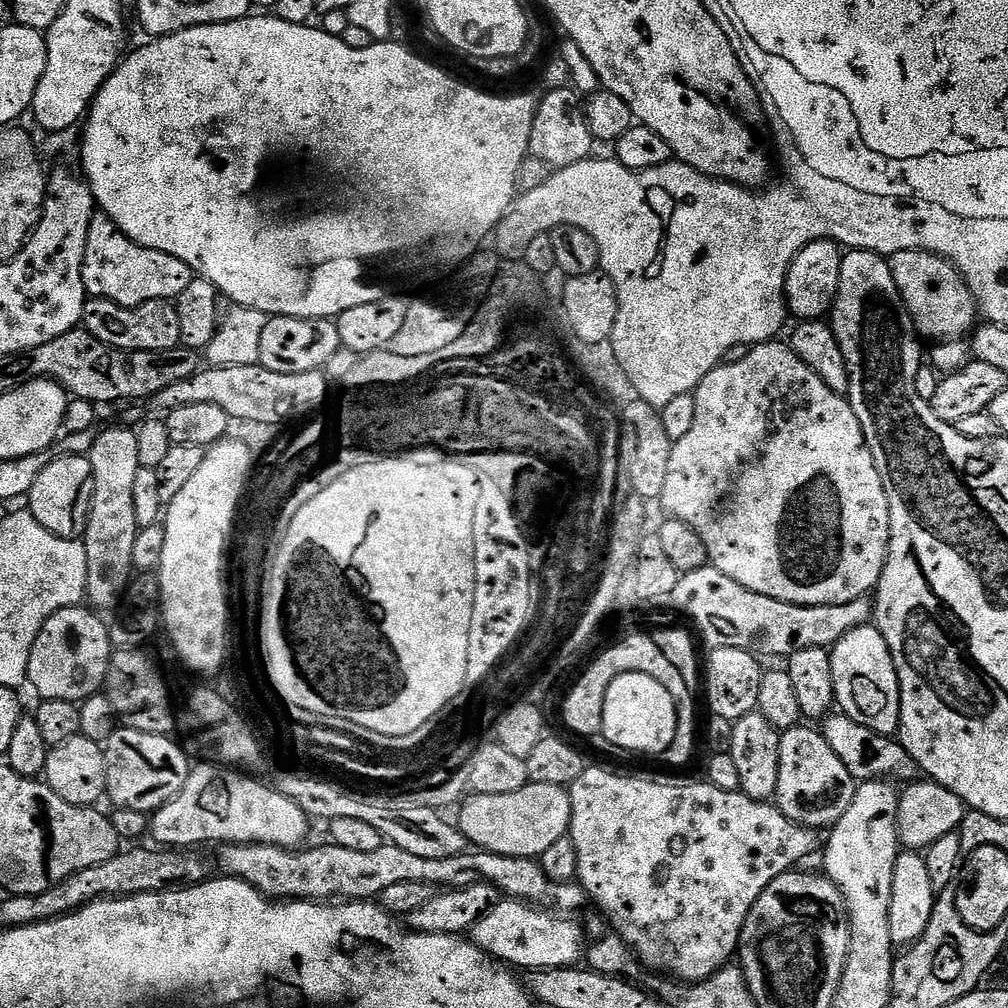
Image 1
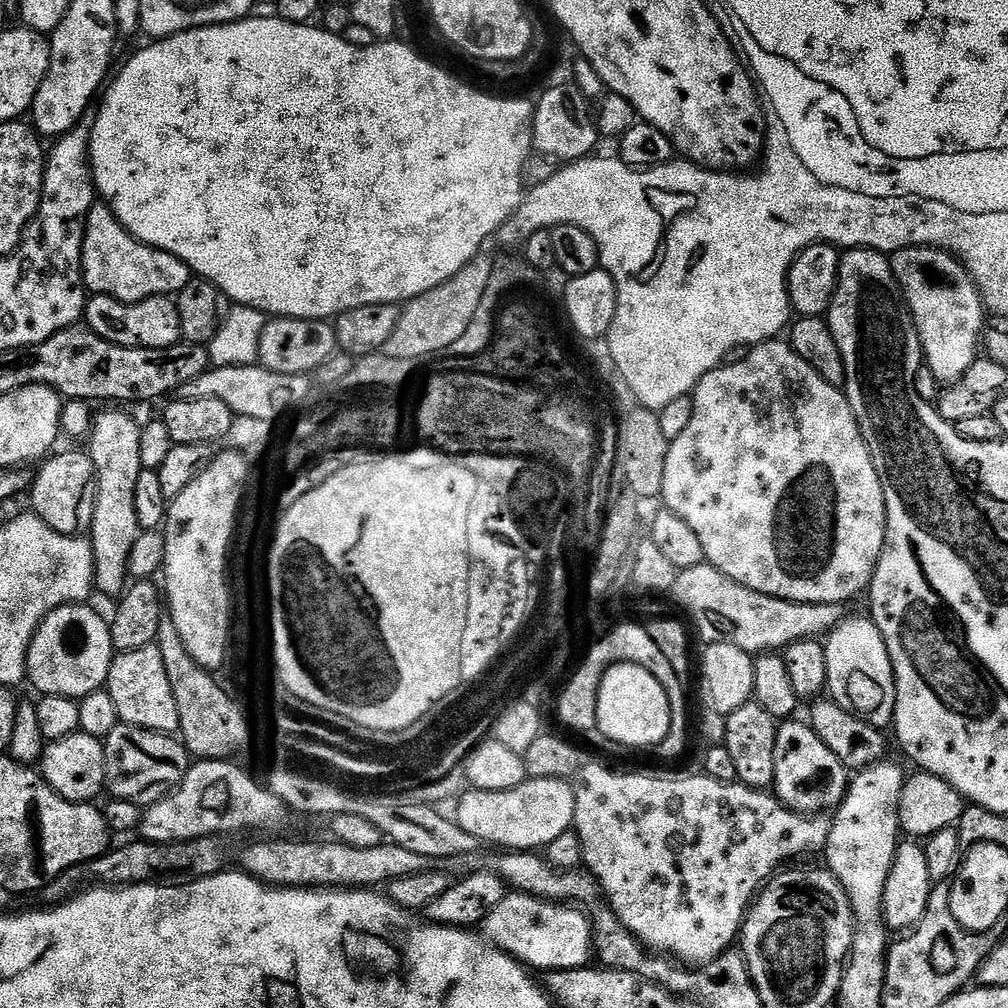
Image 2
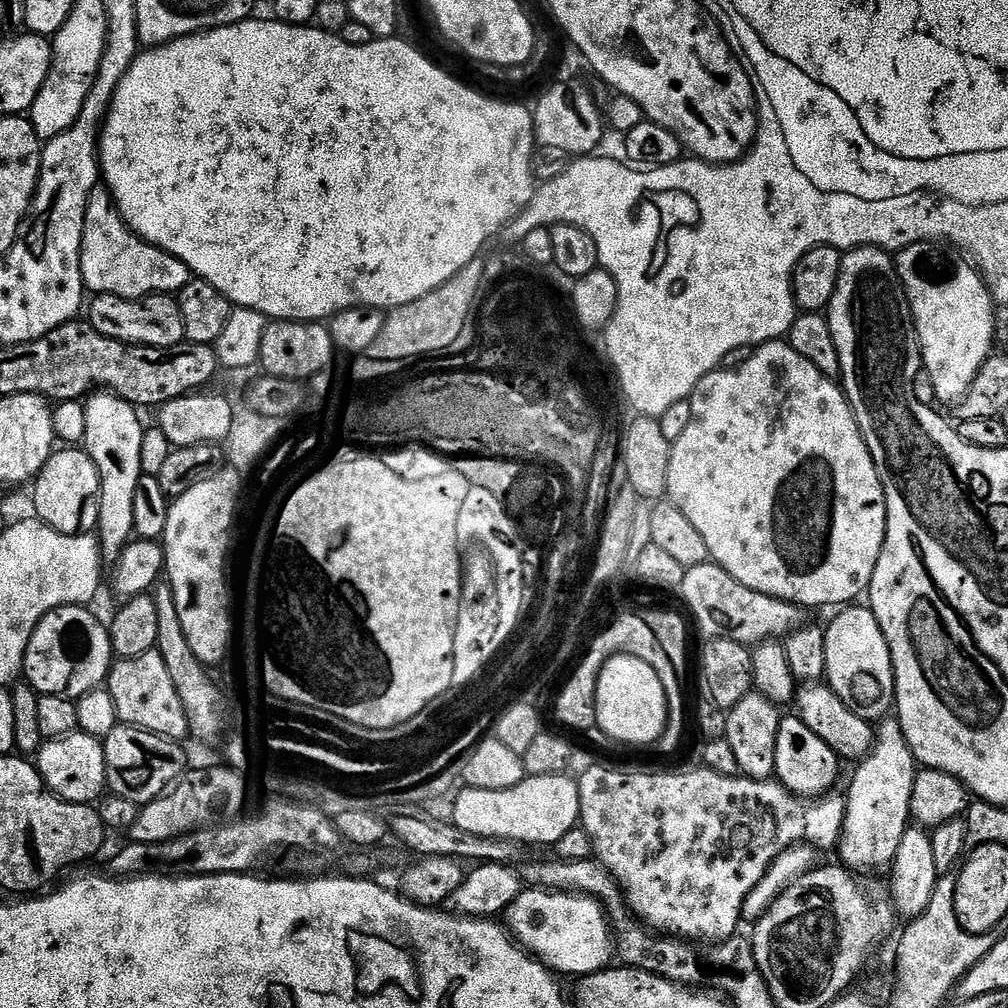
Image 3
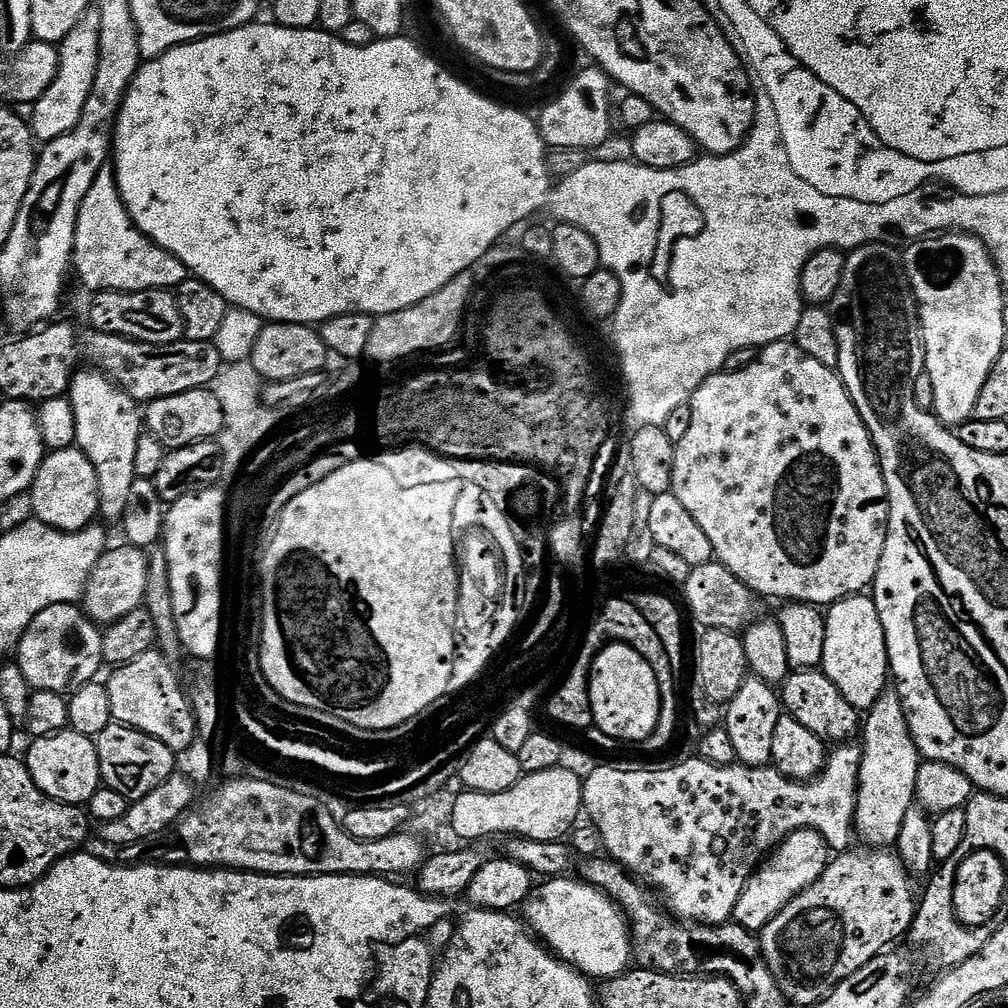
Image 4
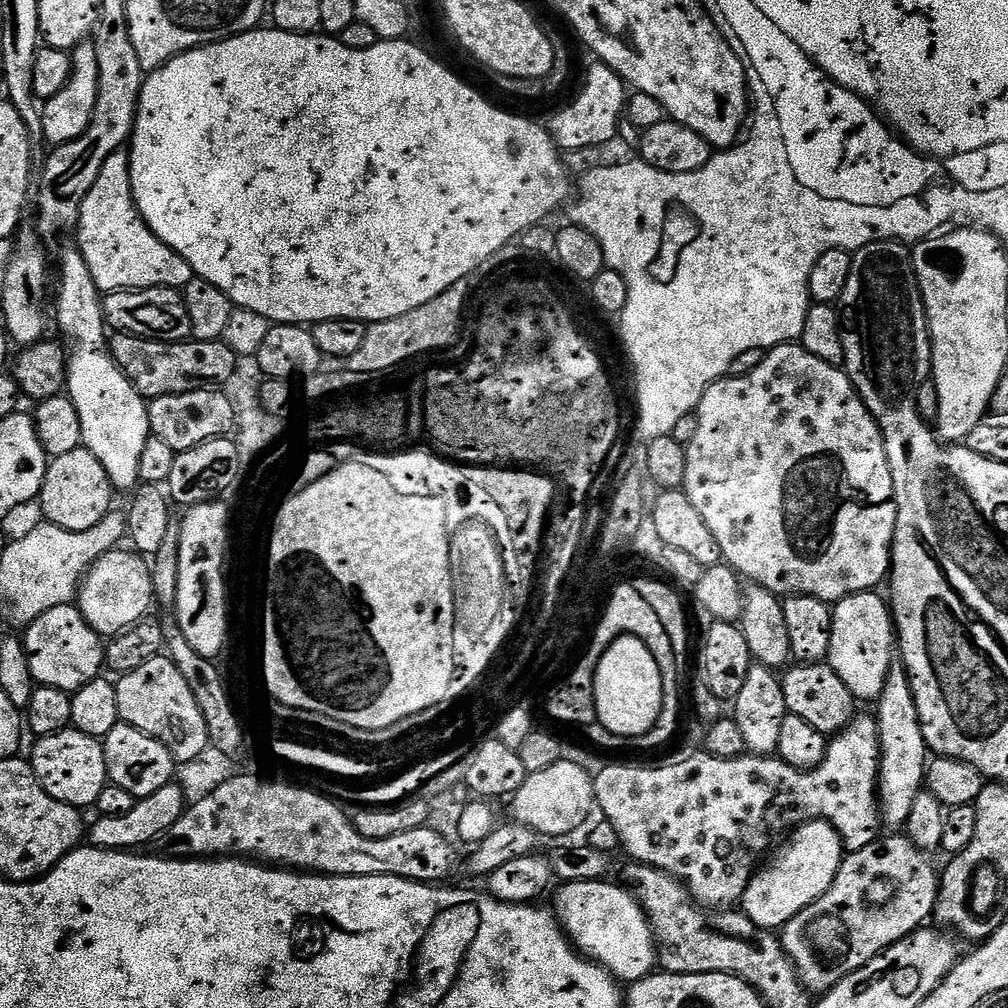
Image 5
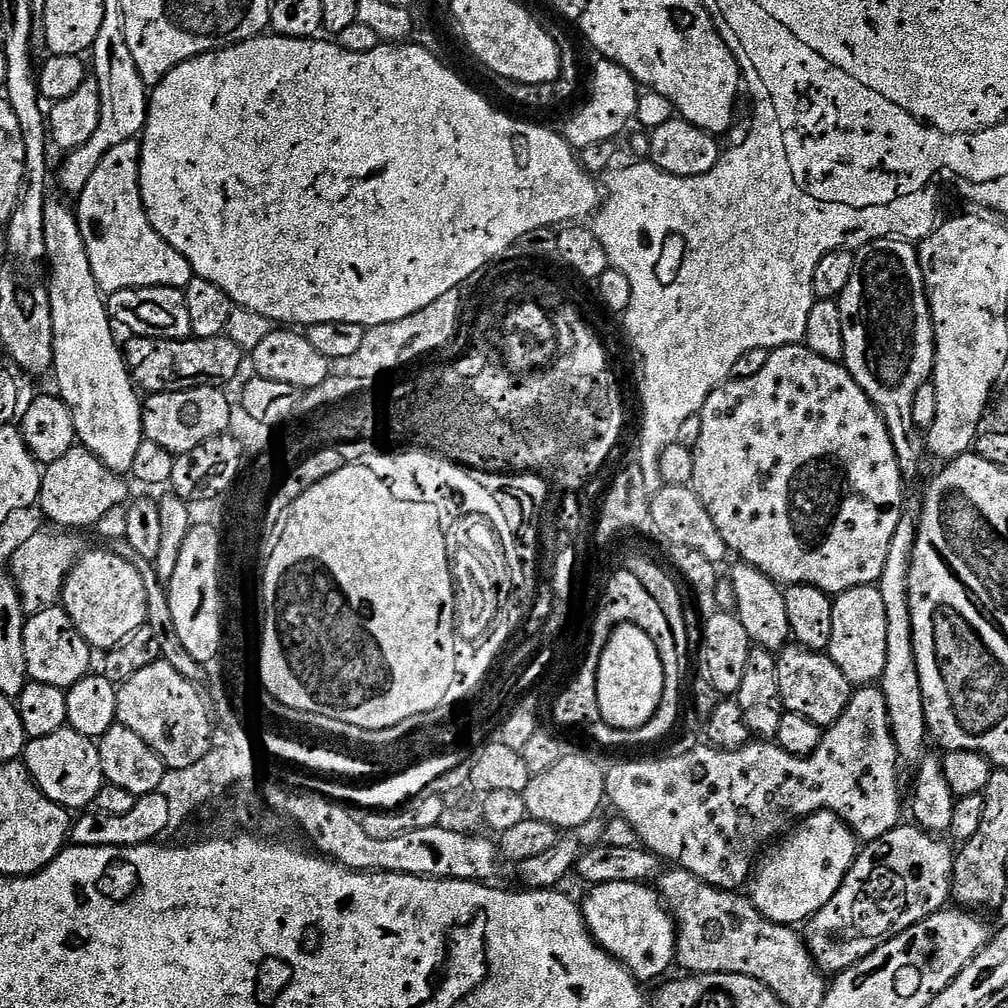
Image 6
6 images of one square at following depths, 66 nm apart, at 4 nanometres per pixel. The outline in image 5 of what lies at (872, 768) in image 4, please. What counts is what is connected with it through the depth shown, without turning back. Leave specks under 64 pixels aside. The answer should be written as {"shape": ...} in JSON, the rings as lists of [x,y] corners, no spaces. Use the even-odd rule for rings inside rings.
{"shape":[[[889,671],[882,694],[878,697],[880,712],[875,713],[880,728],[880,774],[878,777],[878,803],[883,827],[900,830],[907,825],[909,808],[926,780],[926,765],[930,753],[924,743],[912,685],[903,671]]]}

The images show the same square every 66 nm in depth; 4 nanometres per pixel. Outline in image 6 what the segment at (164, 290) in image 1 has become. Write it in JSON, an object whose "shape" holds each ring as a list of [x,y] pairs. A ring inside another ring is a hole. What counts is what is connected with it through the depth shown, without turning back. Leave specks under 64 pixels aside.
{"shape":[[[136,140],[122,142],[122,146],[114,146],[105,154],[102,162],[98,162],[94,172],[90,174],[90,180],[86,182],[84,189],[79,192],[77,200],[80,201],[74,204],[76,221],[86,248],[86,258],[90,260],[90,270],[94,272],[94,278],[101,293],[111,294],[118,290],[130,290],[131,288],[179,288],[183,290],[192,281],[194,273],[190,262],[186,262],[186,258],[182,258],[182,254],[178,254],[178,250],[174,250],[174,246],[170,246],[170,242],[166,242],[166,238],[162,238],[162,234],[158,234],[158,230],[154,230],[154,226],[150,226],[150,218],[144,212],[144,203],[140,198],[140,145]]]}

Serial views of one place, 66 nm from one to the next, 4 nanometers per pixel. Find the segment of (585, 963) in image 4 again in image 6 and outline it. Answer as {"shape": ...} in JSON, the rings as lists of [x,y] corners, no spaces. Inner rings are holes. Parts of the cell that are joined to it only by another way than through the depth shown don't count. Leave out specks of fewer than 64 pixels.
{"shape":[[[606,882],[587,889],[588,897],[582,900],[584,925],[588,927],[588,935],[596,941],[596,945],[619,960],[637,981],[659,981],[668,967],[673,967],[676,956],[676,928],[674,921],[659,895],[645,887],[642,882]]]}

